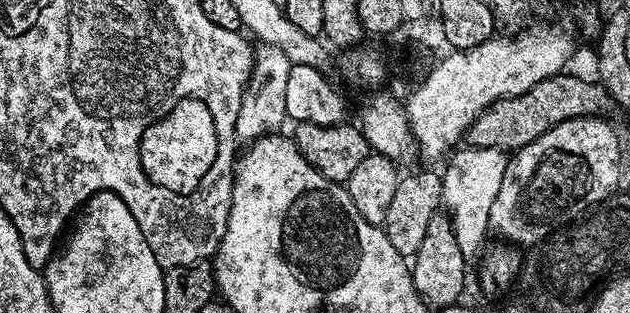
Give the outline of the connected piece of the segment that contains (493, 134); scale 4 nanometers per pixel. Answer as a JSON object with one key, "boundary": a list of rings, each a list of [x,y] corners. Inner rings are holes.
{"boundary":[[[559,74],[532,86],[519,96],[509,96],[488,106],[470,124],[468,129],[469,143],[476,148],[500,148],[517,150],[528,146],[528,142],[536,142],[540,134],[552,130],[565,120],[581,116],[605,117],[606,111],[612,108],[610,92],[601,82],[593,79],[581,80],[578,76]]]}

